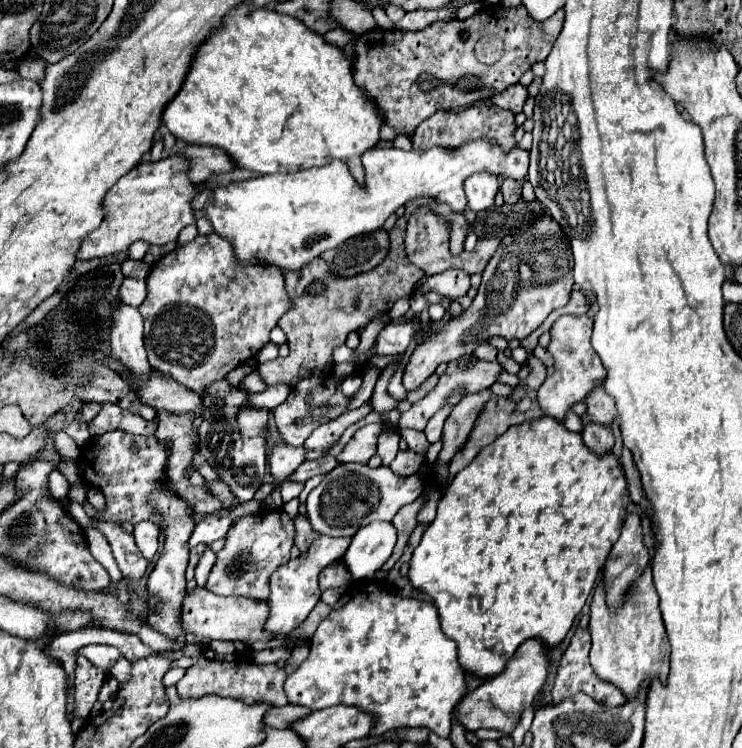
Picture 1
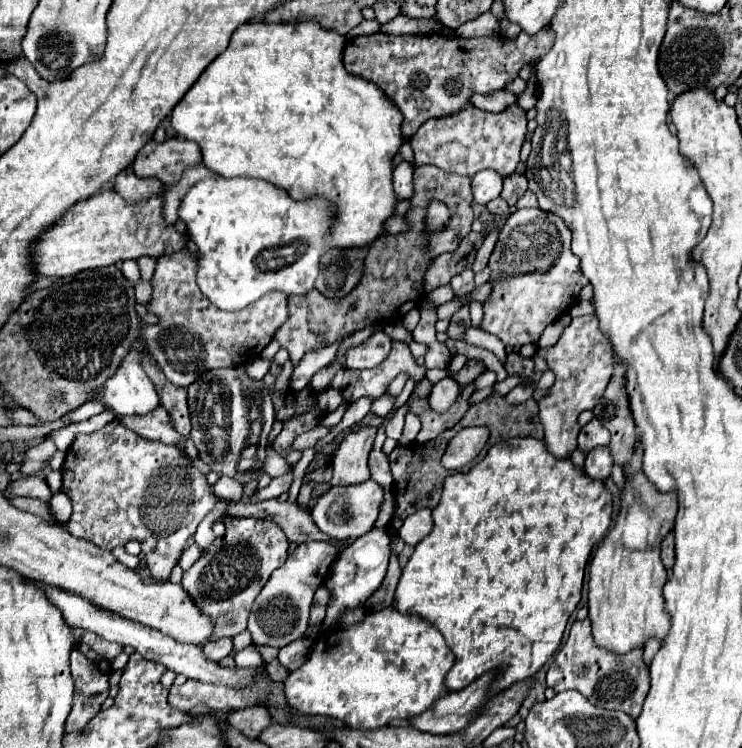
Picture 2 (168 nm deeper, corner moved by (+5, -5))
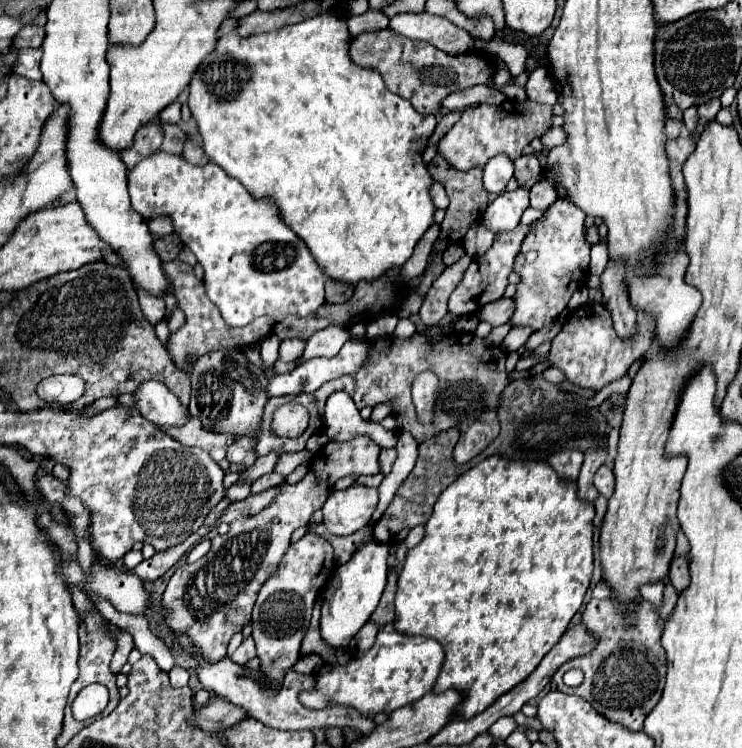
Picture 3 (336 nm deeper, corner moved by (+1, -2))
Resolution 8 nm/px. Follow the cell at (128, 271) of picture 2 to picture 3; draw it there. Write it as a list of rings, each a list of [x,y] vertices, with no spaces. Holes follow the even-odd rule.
[[[138,289],[138,297],[140,297],[140,307],[146,319],[150,319],[150,323],[158,323],[164,315],[166,315],[166,303],[164,299],[158,299],[154,295],[148,295],[148,291]]]

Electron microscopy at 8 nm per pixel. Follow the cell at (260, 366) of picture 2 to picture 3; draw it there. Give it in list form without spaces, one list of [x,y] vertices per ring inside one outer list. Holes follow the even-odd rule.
[[[290,339],[290,341],[282,341],[279,346],[278,351],[278,359],[282,359],[282,361],[294,361],[296,357],[300,357],[302,355],[302,351],[304,351],[304,341],[298,341],[298,339]]]

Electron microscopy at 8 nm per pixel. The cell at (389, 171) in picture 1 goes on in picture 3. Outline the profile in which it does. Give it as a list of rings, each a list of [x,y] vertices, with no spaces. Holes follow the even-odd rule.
[[[154,153],[128,171],[128,193],[132,209],[146,221],[158,215],[172,217],[174,231],[204,267],[204,289],[208,299],[214,301],[228,325],[242,327],[260,315],[270,315],[274,323],[280,323],[290,313],[310,315],[324,303],[326,277],[310,255],[310,249],[306,249],[306,243],[284,223],[278,205],[272,199],[256,199],[250,195],[238,179],[228,177],[216,163],[190,165],[182,155]]]

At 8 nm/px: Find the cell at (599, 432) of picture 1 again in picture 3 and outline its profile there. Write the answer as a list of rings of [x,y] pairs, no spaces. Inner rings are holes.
[[[602,465],[602,467],[596,471],[596,475],[594,475],[594,485],[596,485],[596,489],[598,489],[606,499],[610,499],[612,493],[614,493],[614,473],[612,473],[612,467]]]

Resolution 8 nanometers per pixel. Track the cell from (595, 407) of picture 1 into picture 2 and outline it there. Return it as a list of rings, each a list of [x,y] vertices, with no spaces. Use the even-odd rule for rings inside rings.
[[[592,418],[592,422],[588,422],[578,436],[578,448],[588,454],[590,450],[598,448],[598,446],[608,446],[610,444],[610,432],[600,424],[598,418]]]

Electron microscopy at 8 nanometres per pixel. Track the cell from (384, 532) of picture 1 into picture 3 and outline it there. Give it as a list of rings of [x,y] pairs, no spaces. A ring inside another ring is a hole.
[[[370,541],[358,547],[348,563],[340,565],[334,581],[324,593],[320,617],[320,633],[328,645],[332,647],[348,645],[348,641],[358,633],[358,629],[370,619],[386,587],[386,575],[388,575],[388,547],[384,543]]]

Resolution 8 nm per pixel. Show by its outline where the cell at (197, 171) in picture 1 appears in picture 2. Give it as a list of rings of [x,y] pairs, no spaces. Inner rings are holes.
[[[174,136],[160,144],[150,140],[134,158],[132,170],[138,176],[162,178],[168,186],[172,186],[180,180],[188,166],[196,166],[200,162],[202,152],[198,150],[198,144]]]

